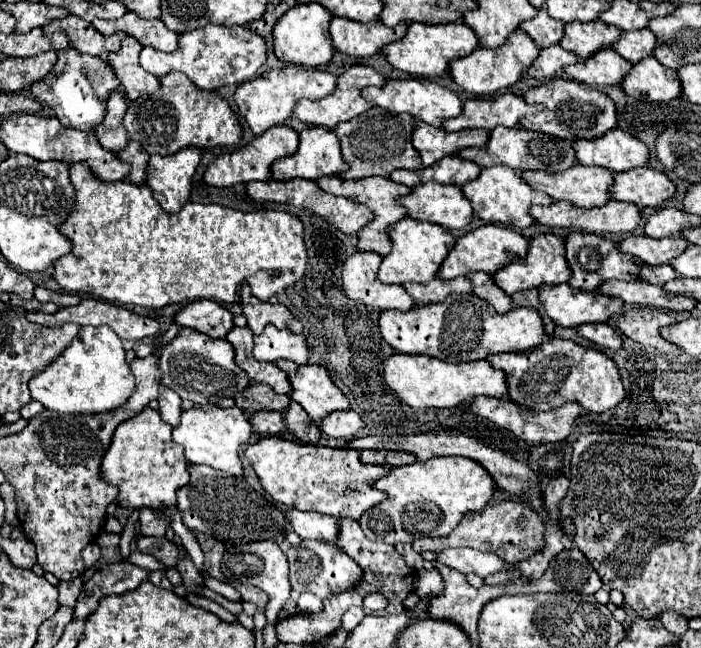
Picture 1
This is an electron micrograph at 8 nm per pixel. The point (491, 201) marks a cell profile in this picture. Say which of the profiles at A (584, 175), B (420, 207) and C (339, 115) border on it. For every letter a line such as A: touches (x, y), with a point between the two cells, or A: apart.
A: touches (535, 188)
B: touches (468, 200)
C: apart

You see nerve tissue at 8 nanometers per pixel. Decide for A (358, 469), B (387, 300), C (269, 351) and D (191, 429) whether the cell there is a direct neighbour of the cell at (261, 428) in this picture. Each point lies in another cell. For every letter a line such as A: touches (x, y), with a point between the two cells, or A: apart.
A: touches (276, 435)
B: apart
C: apart
D: touches (251, 427)

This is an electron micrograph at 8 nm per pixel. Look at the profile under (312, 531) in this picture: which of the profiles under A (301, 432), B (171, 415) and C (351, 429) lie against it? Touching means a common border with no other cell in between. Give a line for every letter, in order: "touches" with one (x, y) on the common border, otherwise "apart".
A: apart
B: apart
C: apart

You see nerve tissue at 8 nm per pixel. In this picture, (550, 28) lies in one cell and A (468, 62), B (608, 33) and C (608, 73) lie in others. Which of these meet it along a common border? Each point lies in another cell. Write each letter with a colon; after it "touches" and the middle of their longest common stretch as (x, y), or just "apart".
A: touches (530, 38)
B: touches (563, 33)
C: apart

